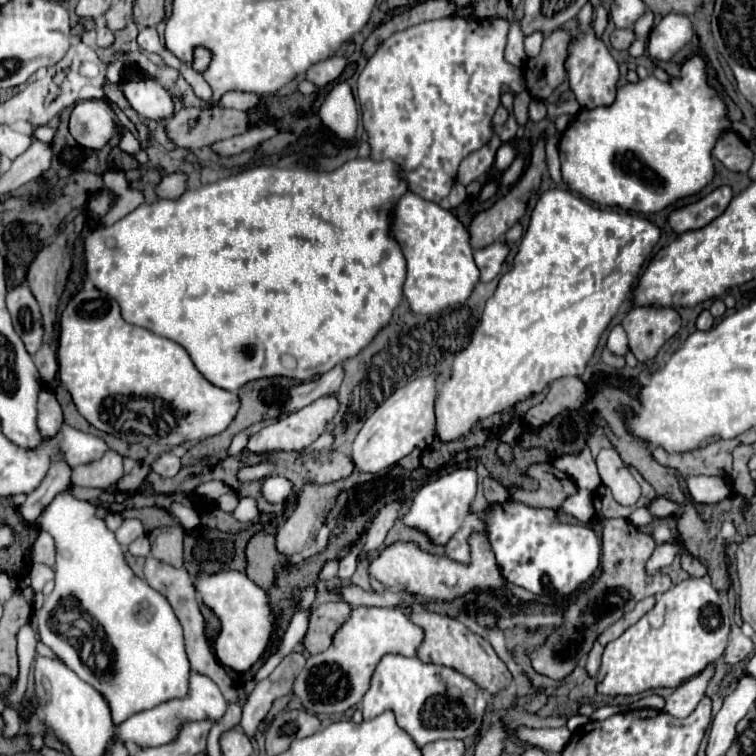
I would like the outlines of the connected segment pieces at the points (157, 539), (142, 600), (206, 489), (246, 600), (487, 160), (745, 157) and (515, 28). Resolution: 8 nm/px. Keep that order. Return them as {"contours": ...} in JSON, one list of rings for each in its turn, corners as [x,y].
{"contours":[[[[161,526],[149,534],[151,554],[175,568],[183,566],[183,534],[181,526]]],[[[65,490],[37,518],[37,526],[49,532],[57,546],[55,590],[37,612],[37,630],[39,640],[105,698],[113,724],[119,726],[137,712],[185,698],[189,694],[191,668],[183,646],[183,630],[169,602],[131,572],[115,534],[95,516],[95,512],[97,508],[91,502],[81,502]]],[[[207,482],[207,484],[201,484],[195,492],[209,498],[209,500],[217,500],[221,494],[229,492],[229,486],[223,482]]],[[[237,570],[215,574],[201,572],[195,576],[195,590],[201,594],[203,604],[207,604],[221,620],[221,634],[215,640],[215,654],[219,662],[235,672],[249,670],[265,652],[265,646],[275,630],[275,616],[271,612],[267,592]]],[[[493,134],[493,138],[479,150],[475,150],[473,154],[469,154],[457,172],[457,182],[461,182],[463,186],[467,186],[473,180],[479,180],[495,162],[495,152],[501,146],[501,140],[497,134]]],[[[727,130],[717,140],[717,146],[713,148],[713,156],[721,160],[729,170],[737,170],[737,172],[747,172],[753,164],[753,152],[733,130]]],[[[519,22],[511,24],[507,48],[505,48],[505,60],[513,66],[523,66],[525,60],[527,60],[525,50],[523,50],[523,34],[521,34],[521,28],[519,28]]]]}

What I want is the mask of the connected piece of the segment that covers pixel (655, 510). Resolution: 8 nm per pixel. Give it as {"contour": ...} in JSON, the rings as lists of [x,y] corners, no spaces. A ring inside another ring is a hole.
{"contour":[[[657,497],[648,506],[650,513],[657,518],[664,518],[681,510],[681,506],[663,497]]]}

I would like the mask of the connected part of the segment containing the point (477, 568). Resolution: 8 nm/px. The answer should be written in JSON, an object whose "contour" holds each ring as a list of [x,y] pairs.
{"contour":[[[473,532],[469,538],[471,546],[471,562],[461,564],[445,554],[427,554],[413,542],[393,542],[391,546],[383,548],[373,560],[369,560],[369,574],[375,576],[383,586],[393,590],[405,590],[409,594],[419,594],[427,600],[453,600],[463,596],[469,590],[497,590],[499,596],[509,598],[511,594],[503,588],[503,580],[497,572],[495,554],[489,546],[485,532]]]}

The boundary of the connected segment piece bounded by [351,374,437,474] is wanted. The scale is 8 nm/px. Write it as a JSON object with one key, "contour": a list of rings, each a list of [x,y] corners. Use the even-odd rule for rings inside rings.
{"contour":[[[437,374],[415,378],[413,382],[397,388],[365,422],[353,442],[351,458],[361,472],[379,472],[397,464],[415,446],[423,446],[425,438],[435,432],[435,400],[437,400]]]}

